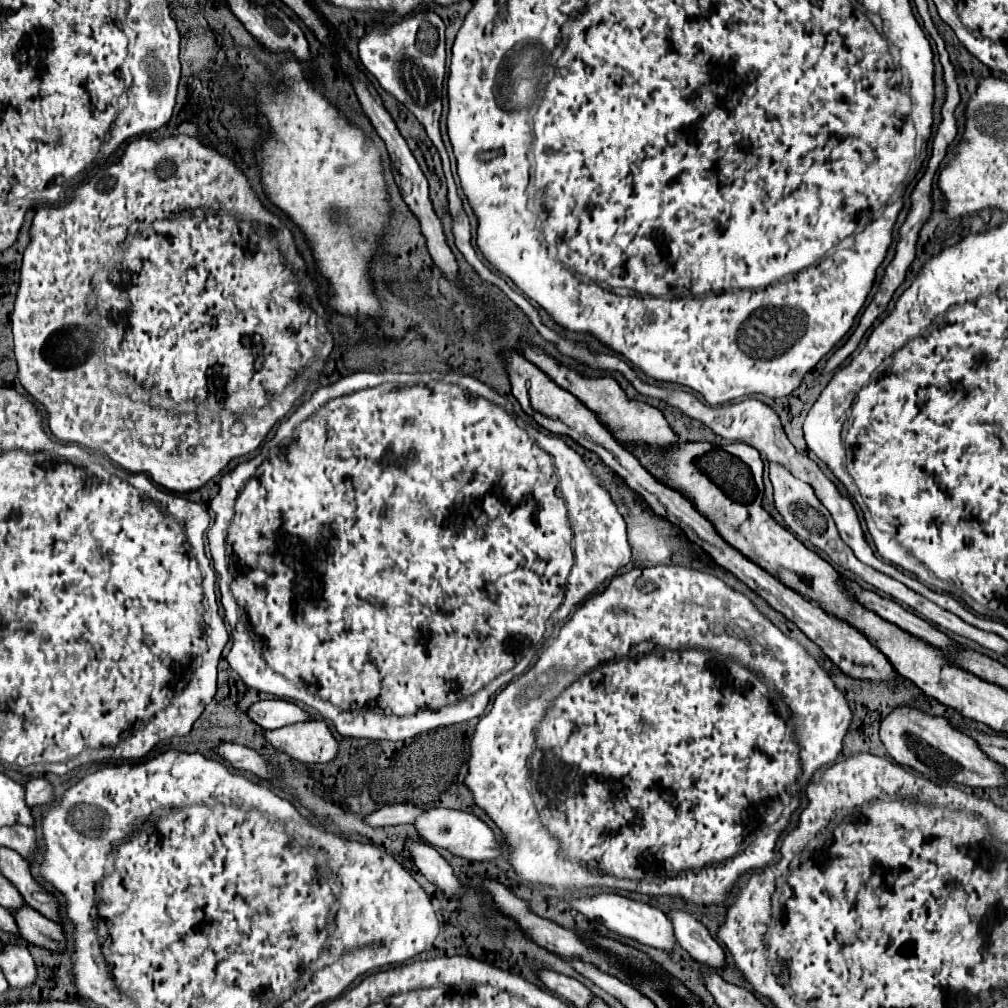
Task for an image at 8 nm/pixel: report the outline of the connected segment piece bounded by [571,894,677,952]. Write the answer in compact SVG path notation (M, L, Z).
M597 894L597 896L591 896L591 898L573 898L571 900L573 908L579 910L585 918L589 920L597 920L601 922L607 930L611 932L617 932L625 938L631 938L631 940L637 940L639 944L645 944L645 946L653 946L653 948L659 948L659 950L665 950L665 952L671 952L677 944L675 940L675 934L673 934L673 924L671 920L655 906L649 906L645 902L635 902L635 900L629 900L629 898L623 898L619 894Z

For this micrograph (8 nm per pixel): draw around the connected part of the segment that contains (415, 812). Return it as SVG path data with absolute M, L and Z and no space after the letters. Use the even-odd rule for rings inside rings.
M393 804L393 806L383 806L375 810L373 814L365 816L365 824L371 828L379 826L395 826L395 824L411 824L415 816L419 816L423 810L413 806L413 804Z

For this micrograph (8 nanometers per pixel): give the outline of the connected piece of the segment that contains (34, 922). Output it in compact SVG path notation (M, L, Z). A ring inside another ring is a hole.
M23 906L19 912L15 912L15 920L21 930L21 936L27 942L31 942L39 948L45 948L49 952L61 952L67 948L63 928L59 924L47 920L45 916L41 916L33 908Z

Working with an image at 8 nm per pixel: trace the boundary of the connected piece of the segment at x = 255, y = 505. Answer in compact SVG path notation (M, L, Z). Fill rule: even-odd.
M355 372L331 386L317 388L313 396L307 402L303 402L293 412L291 418L285 420L287 426L283 426L283 430L293 428L293 436L289 436L289 440L277 440L277 444L269 448L269 456L265 456L263 462L261 462L261 454L247 462L241 462L233 470L233 482L229 478L231 472L227 474L227 478L223 478L223 482L219 482L221 486L219 494L211 502L211 510L215 512L215 522L207 532L209 548L211 548L215 570L217 570L217 584L221 590L221 604L225 608L225 616L233 630L231 632L233 646L227 656L229 666L243 678L243 682L249 688L273 694L277 698L305 702L307 706L315 708L325 720L331 720L341 736L349 736L349 738L407 740L407 738L413 738L417 734L429 732L439 726L467 722L471 718L481 716L489 704L491 694L499 690L497 676L507 670L513 670L515 666L521 666L521 668L529 666L529 662L537 654L537 646L539 646L537 642L543 640L547 618L561 606L555 612L557 622L565 620L593 592L603 590L609 584L609 580L617 574L619 568L631 562L631 546L627 542L627 530L625 530L623 516L617 512L617 506L611 500L609 492L605 490L601 478L583 462L583 458L573 448L565 444L565 440L562 440L560 436L541 433L519 417L517 418L507 398L499 396L493 388L489 388L487 384L479 382L472 376L437 372L397 373L396 375L395 380L391 382L391 374ZM373 708L379 708L385 712L389 708L397 716L371 712Z

